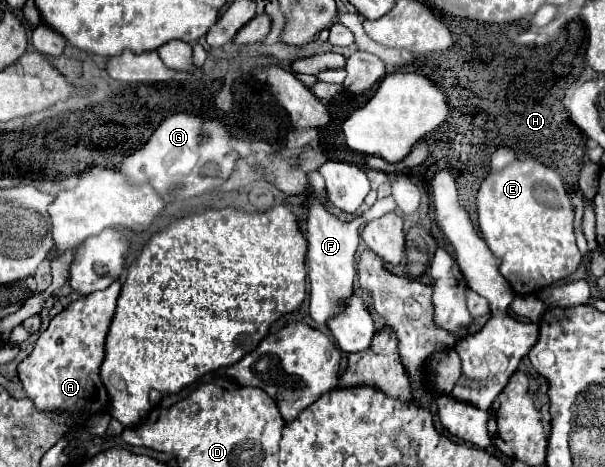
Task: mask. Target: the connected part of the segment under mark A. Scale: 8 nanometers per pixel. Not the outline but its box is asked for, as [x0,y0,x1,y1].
[19,281,121,419]

